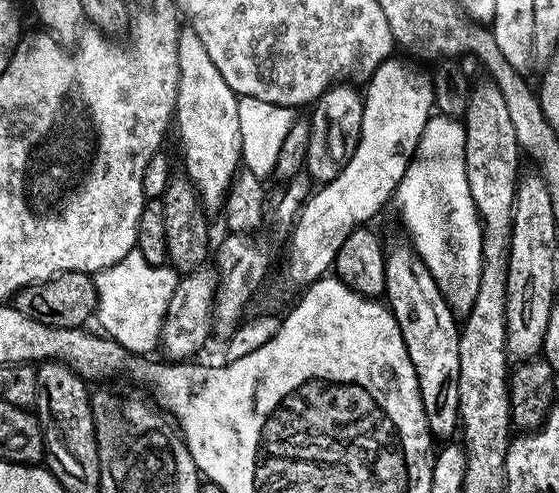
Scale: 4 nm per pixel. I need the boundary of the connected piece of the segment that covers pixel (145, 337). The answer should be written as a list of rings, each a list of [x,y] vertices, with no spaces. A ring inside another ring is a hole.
[[[136,249],[129,251],[116,265],[95,274],[98,299],[95,318],[101,325],[99,328],[130,354],[153,354],[159,346],[165,311],[179,278],[174,268],[154,267]]]

